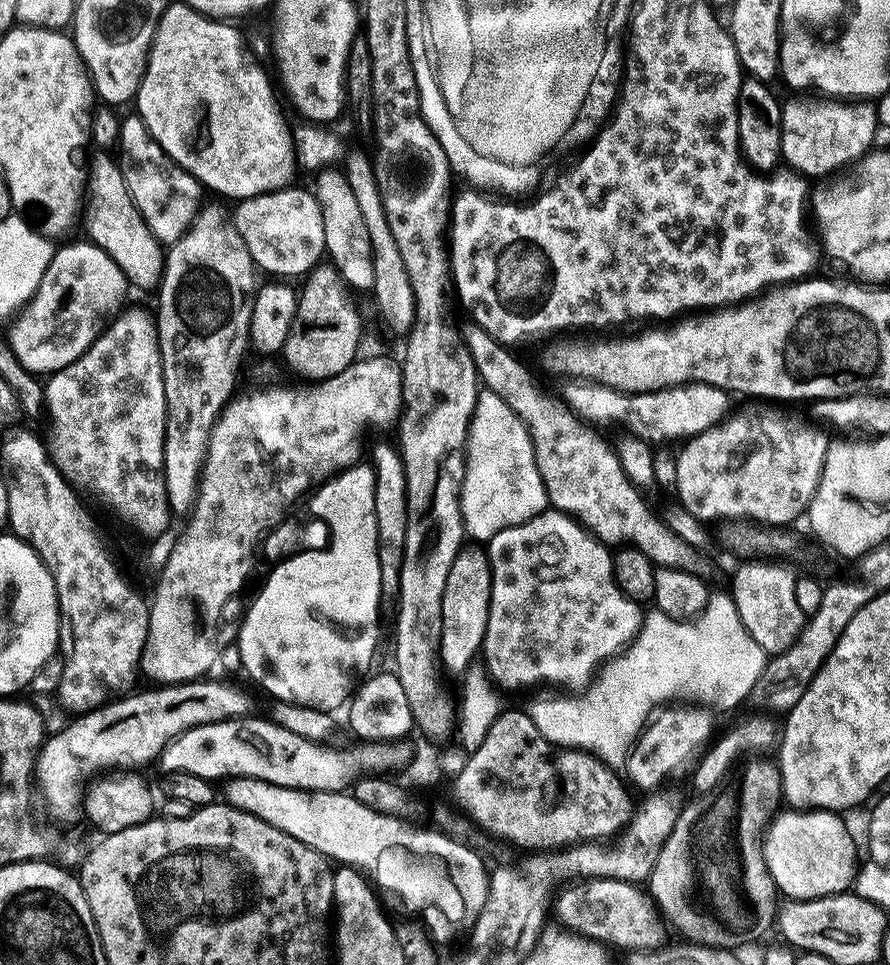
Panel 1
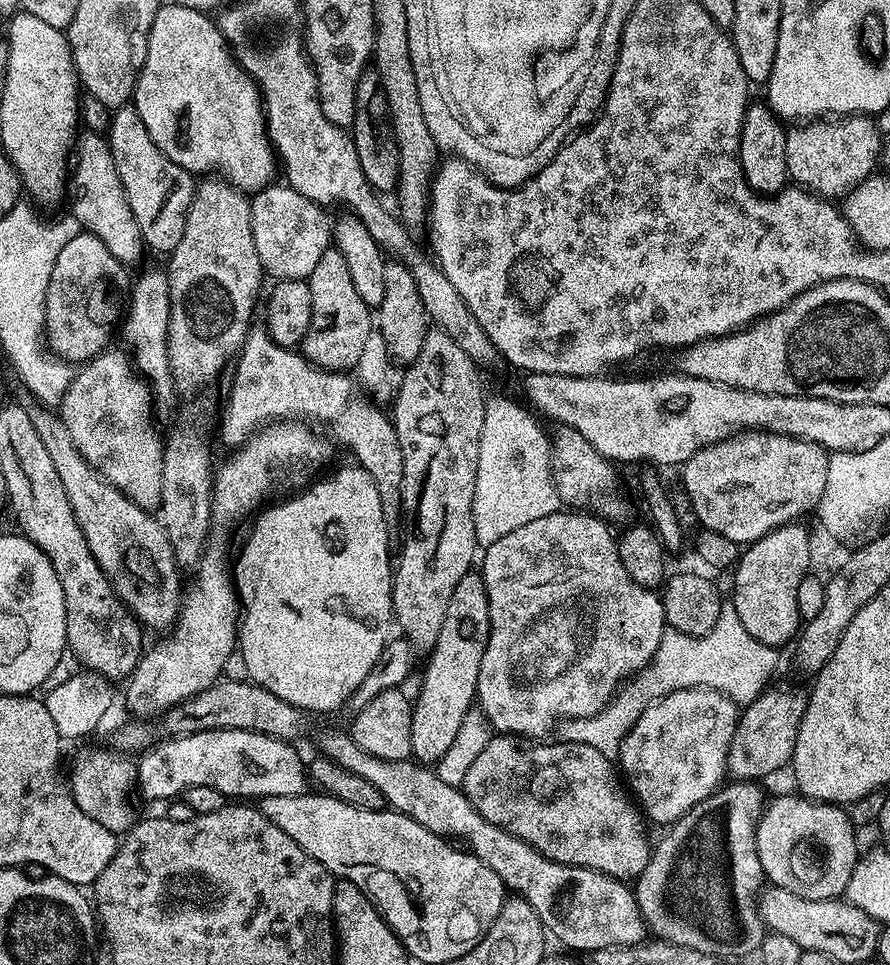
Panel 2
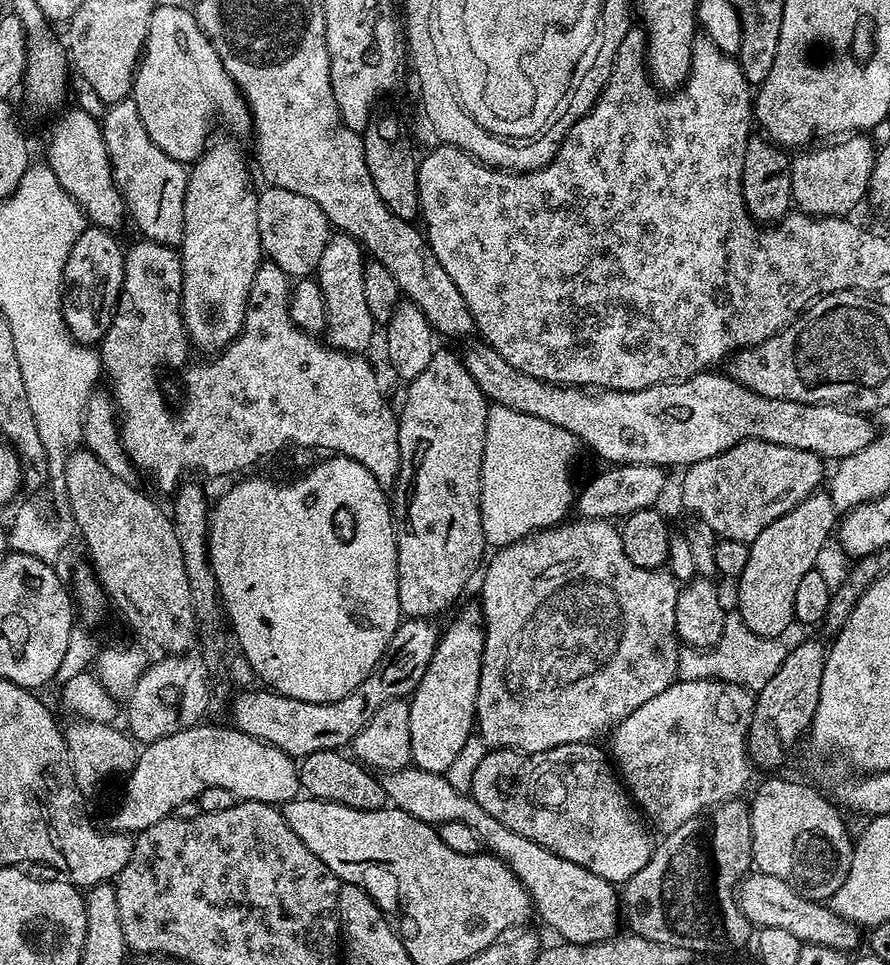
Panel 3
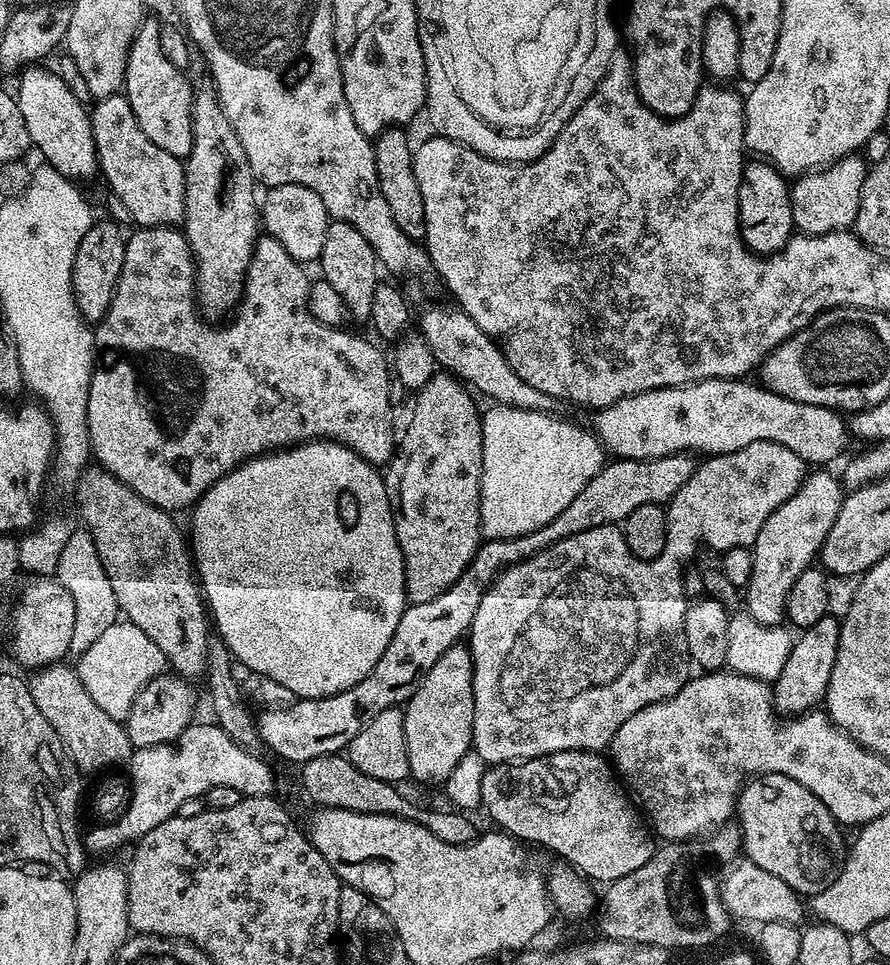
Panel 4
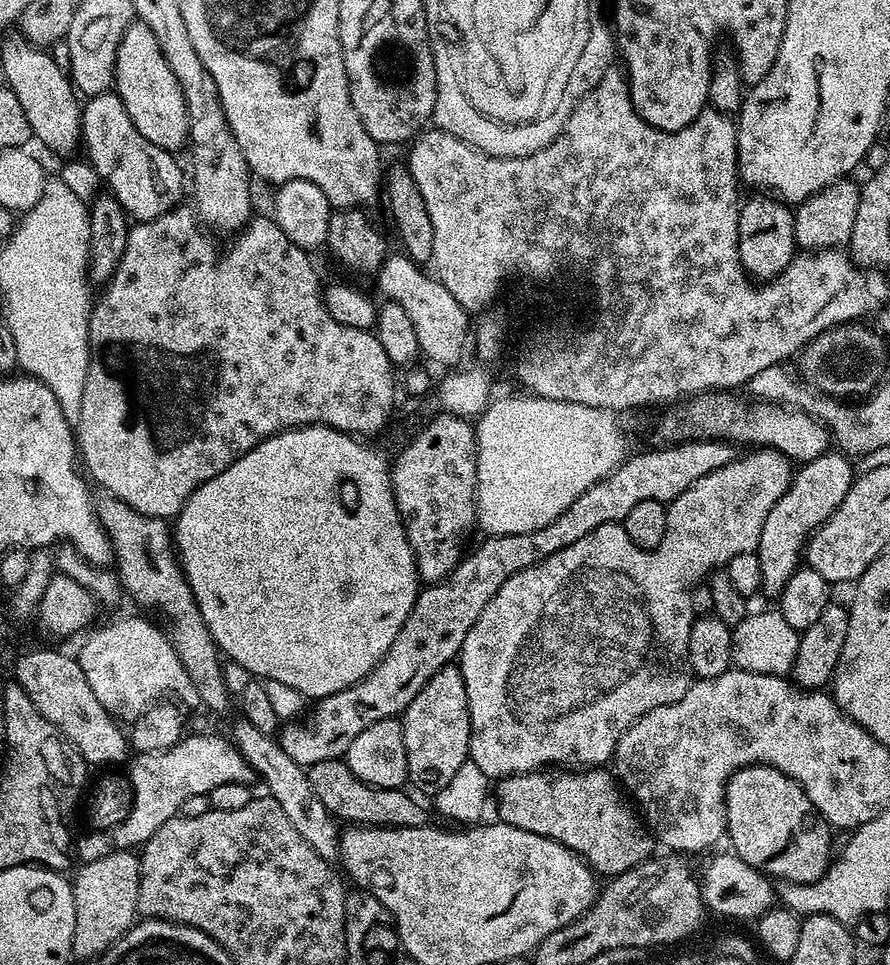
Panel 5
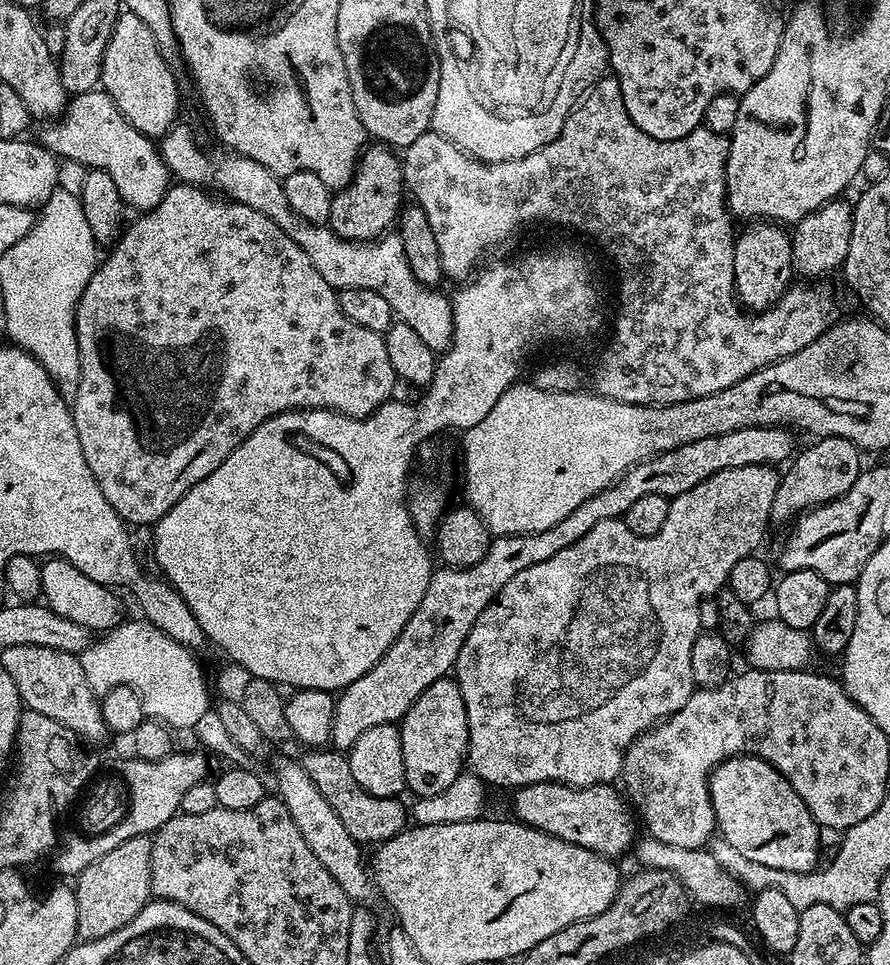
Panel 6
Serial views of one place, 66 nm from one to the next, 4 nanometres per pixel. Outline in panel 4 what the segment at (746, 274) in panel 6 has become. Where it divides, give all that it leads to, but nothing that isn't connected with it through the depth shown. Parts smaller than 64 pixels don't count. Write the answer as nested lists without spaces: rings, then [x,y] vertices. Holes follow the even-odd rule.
[[[752,158],[745,163],[744,177],[740,180],[738,190],[738,218],[740,219],[740,237],[744,239],[744,245],[748,251],[758,256],[770,256],[780,251],[784,243],[794,234],[792,226],[792,198],[790,195],[790,184],[783,172],[763,158]]]

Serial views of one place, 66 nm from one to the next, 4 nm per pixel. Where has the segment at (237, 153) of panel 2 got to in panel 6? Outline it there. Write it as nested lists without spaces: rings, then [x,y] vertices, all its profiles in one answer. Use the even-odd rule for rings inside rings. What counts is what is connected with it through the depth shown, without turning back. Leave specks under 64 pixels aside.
[[[121,11],[106,46],[99,87],[114,98],[118,110],[122,110],[125,118],[143,136],[159,138],[177,123],[180,92],[176,89],[176,76],[172,71],[173,65],[165,62],[150,30],[146,30],[146,22],[142,22],[142,18],[133,12]]]

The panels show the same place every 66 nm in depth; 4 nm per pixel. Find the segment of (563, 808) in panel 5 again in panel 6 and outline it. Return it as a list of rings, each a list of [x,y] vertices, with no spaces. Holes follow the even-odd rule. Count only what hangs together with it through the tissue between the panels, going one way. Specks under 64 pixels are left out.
[[[538,782],[515,789],[513,796],[516,796],[512,800],[512,808],[516,811],[513,813],[521,824],[529,824],[554,838],[574,842],[574,846],[594,850],[605,858],[617,858],[627,848],[629,851],[637,839],[637,817],[621,789],[612,784],[571,788],[555,782]]]

